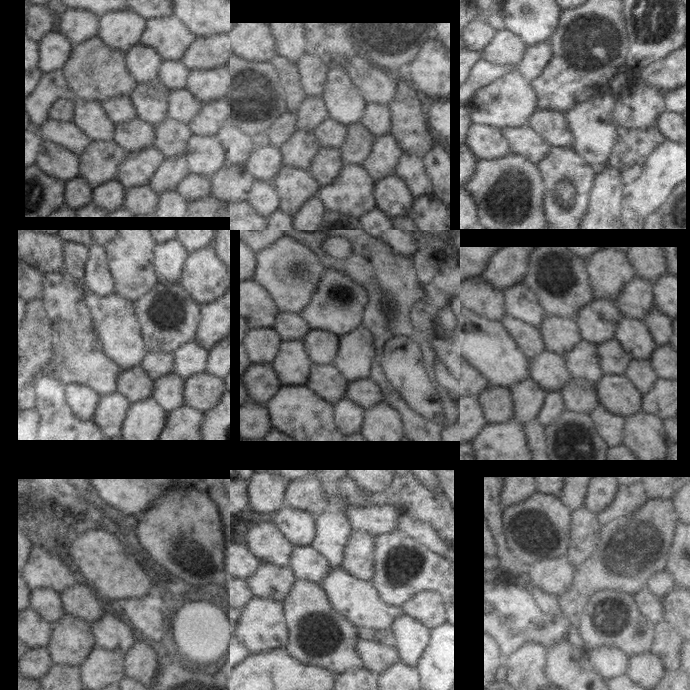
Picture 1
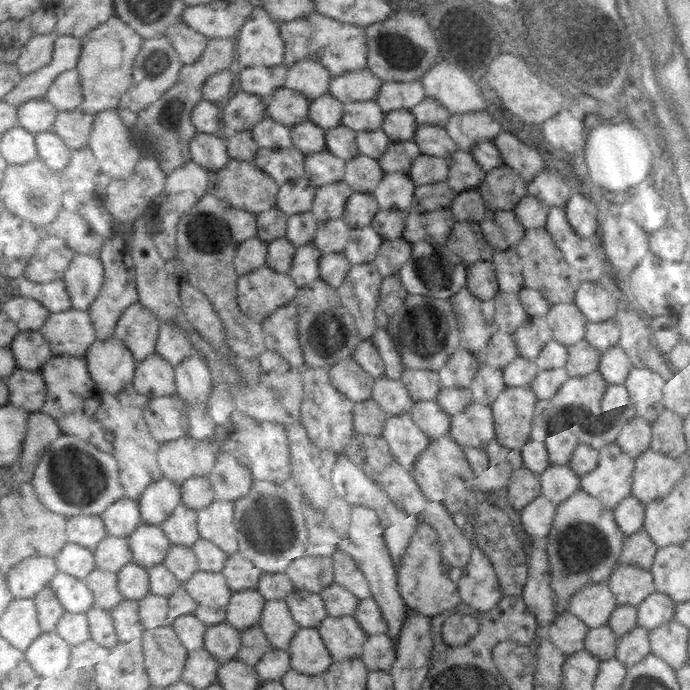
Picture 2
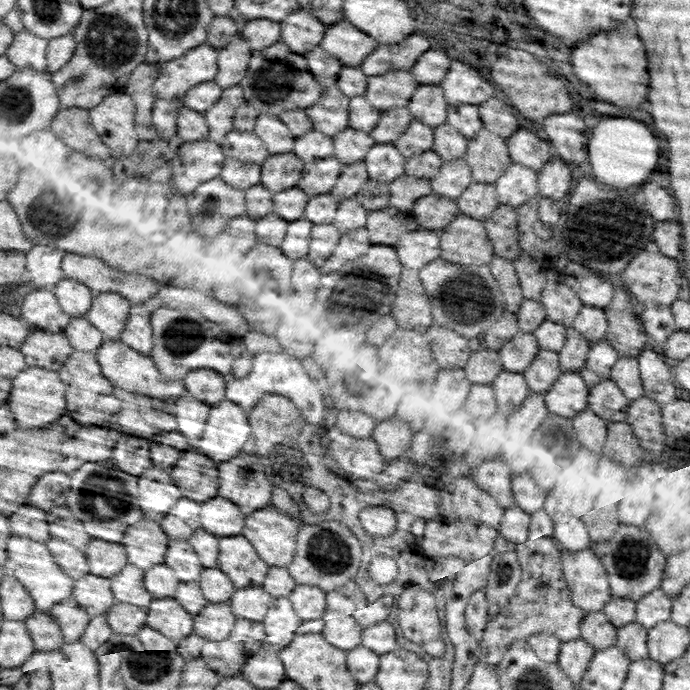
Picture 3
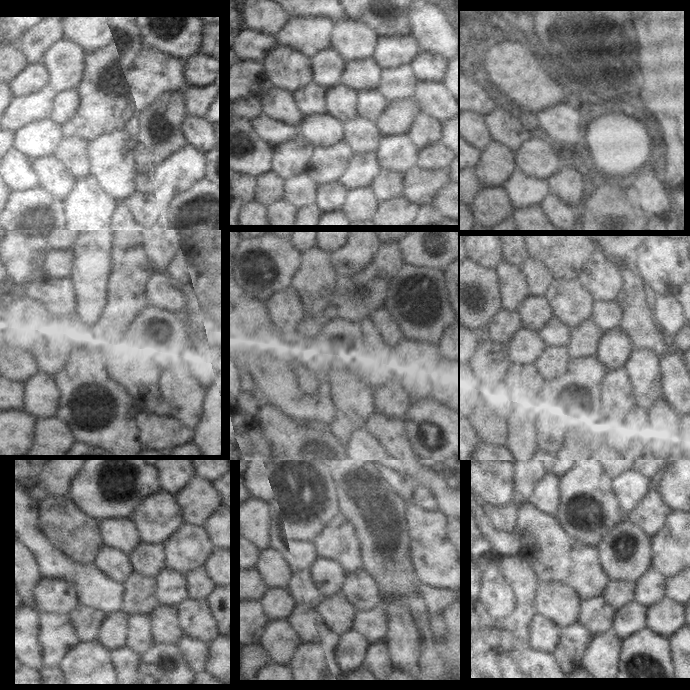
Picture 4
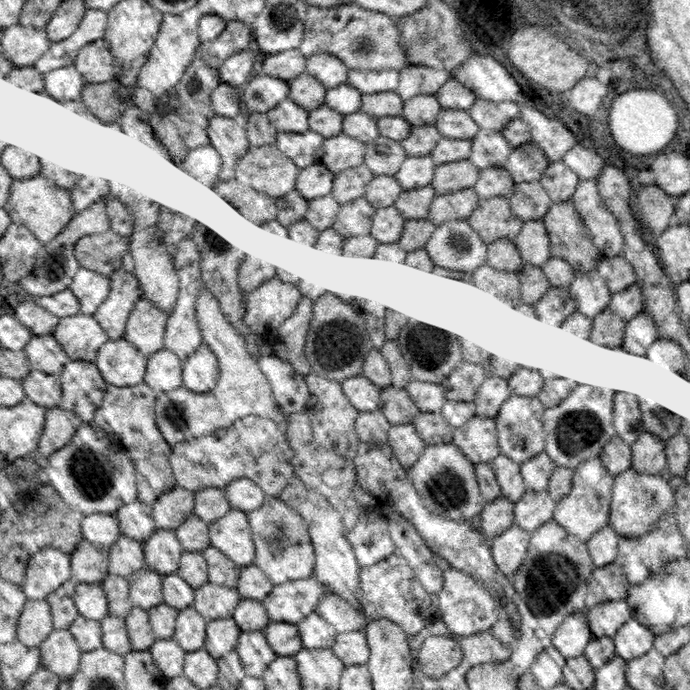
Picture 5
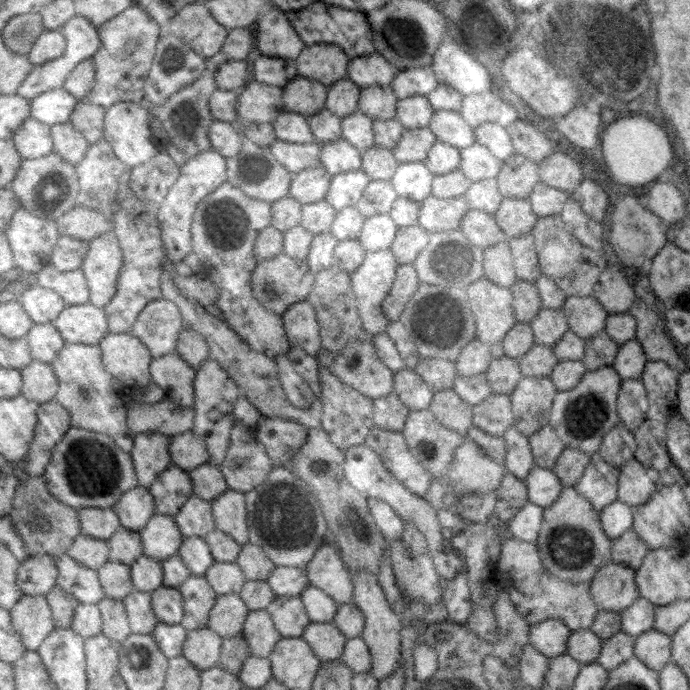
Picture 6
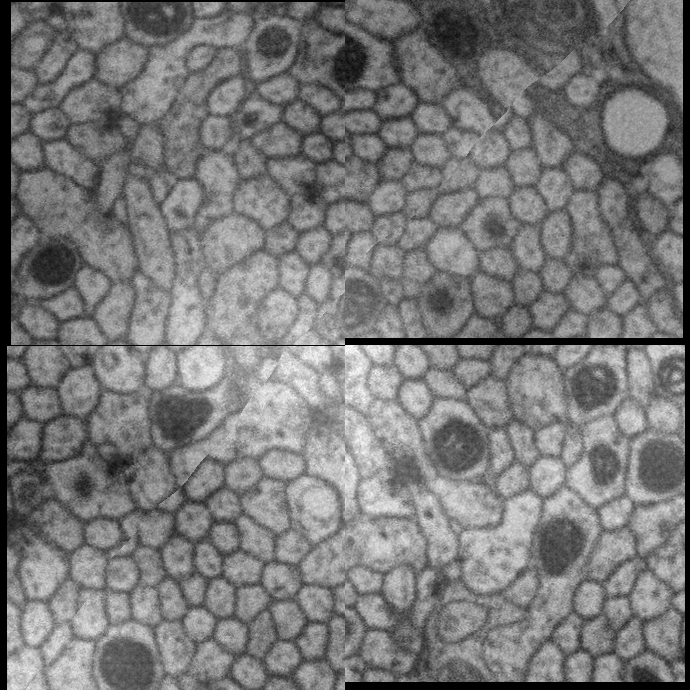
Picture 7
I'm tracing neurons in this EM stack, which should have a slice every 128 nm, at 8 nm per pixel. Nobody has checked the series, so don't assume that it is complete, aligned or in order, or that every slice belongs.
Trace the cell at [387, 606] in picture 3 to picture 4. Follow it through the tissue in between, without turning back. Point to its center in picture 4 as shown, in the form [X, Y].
[363, 590]

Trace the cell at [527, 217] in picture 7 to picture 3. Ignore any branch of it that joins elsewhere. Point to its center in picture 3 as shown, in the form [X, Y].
[481, 200]

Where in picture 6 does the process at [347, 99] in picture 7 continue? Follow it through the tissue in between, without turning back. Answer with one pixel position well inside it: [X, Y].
[371, 71]

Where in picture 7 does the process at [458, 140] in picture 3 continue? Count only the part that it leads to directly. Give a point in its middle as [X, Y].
[490, 147]

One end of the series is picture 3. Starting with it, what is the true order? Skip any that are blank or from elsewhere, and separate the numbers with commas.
3, 1, 4, 6, 2, 5, 7

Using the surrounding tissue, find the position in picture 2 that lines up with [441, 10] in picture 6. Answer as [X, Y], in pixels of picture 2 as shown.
[425, 18]

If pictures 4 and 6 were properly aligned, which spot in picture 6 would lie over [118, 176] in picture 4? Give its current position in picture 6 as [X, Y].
[133, 145]

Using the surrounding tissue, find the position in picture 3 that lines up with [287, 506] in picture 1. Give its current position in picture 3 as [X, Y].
[61, 276]

